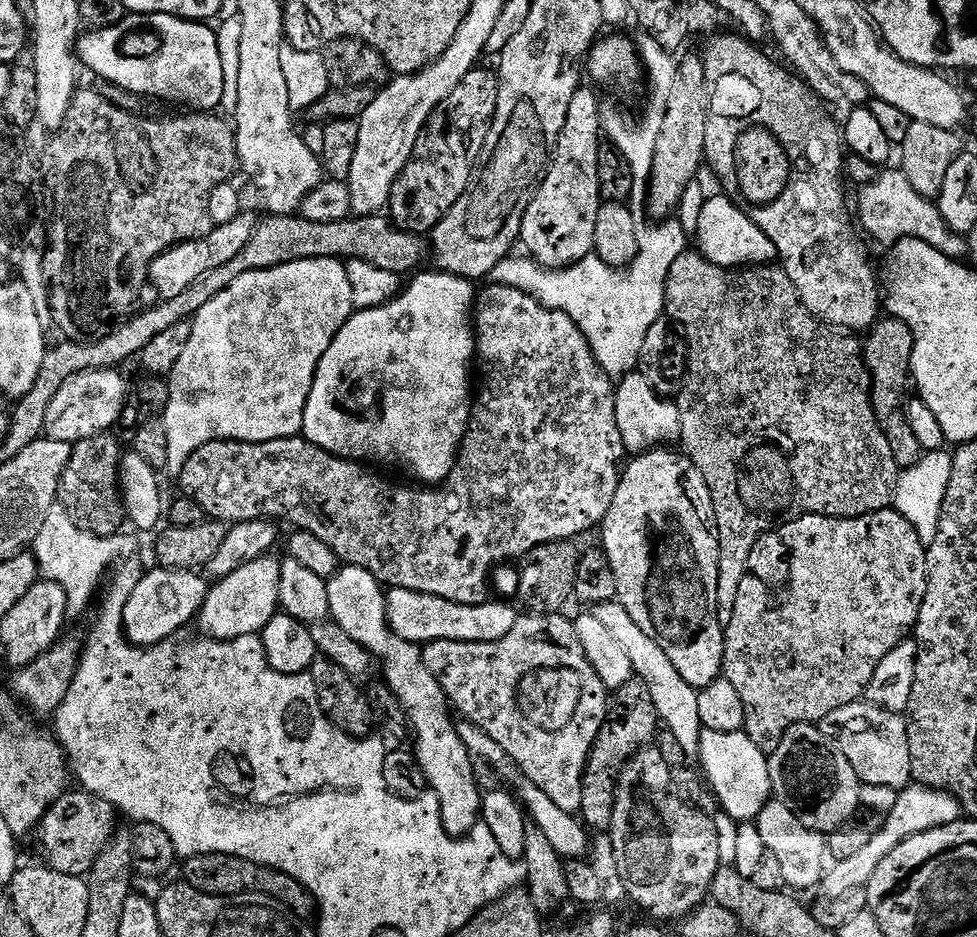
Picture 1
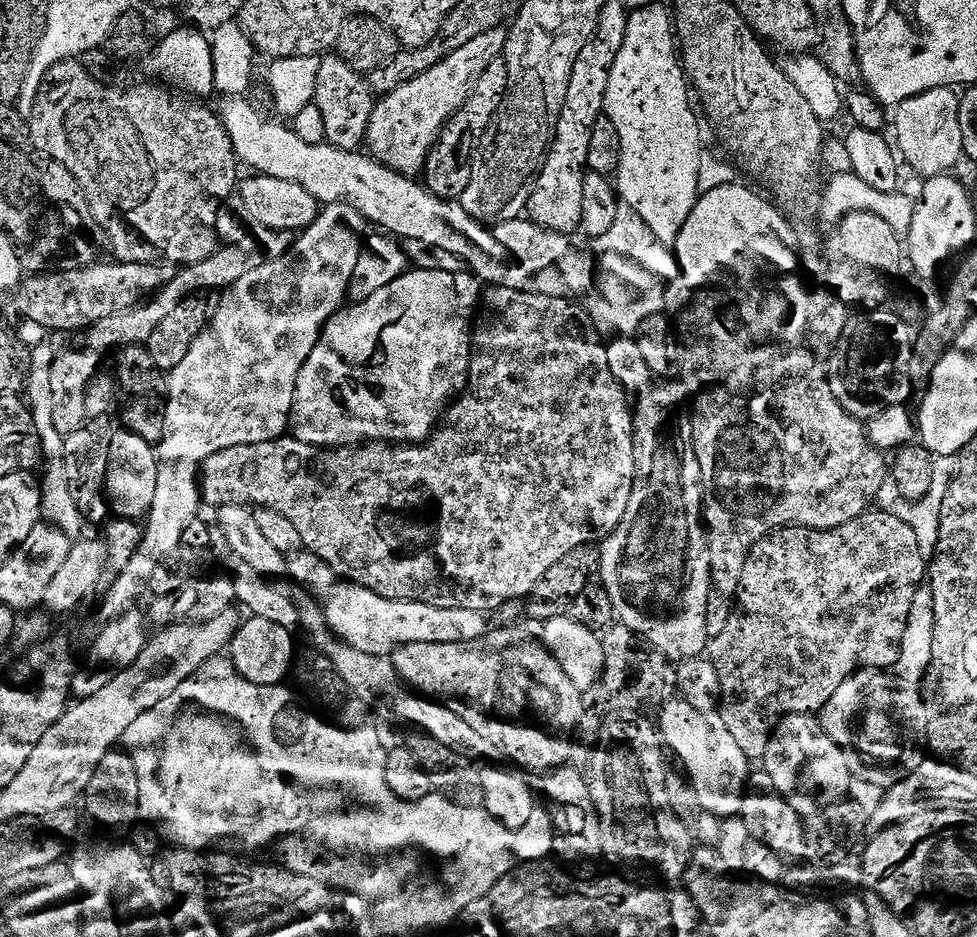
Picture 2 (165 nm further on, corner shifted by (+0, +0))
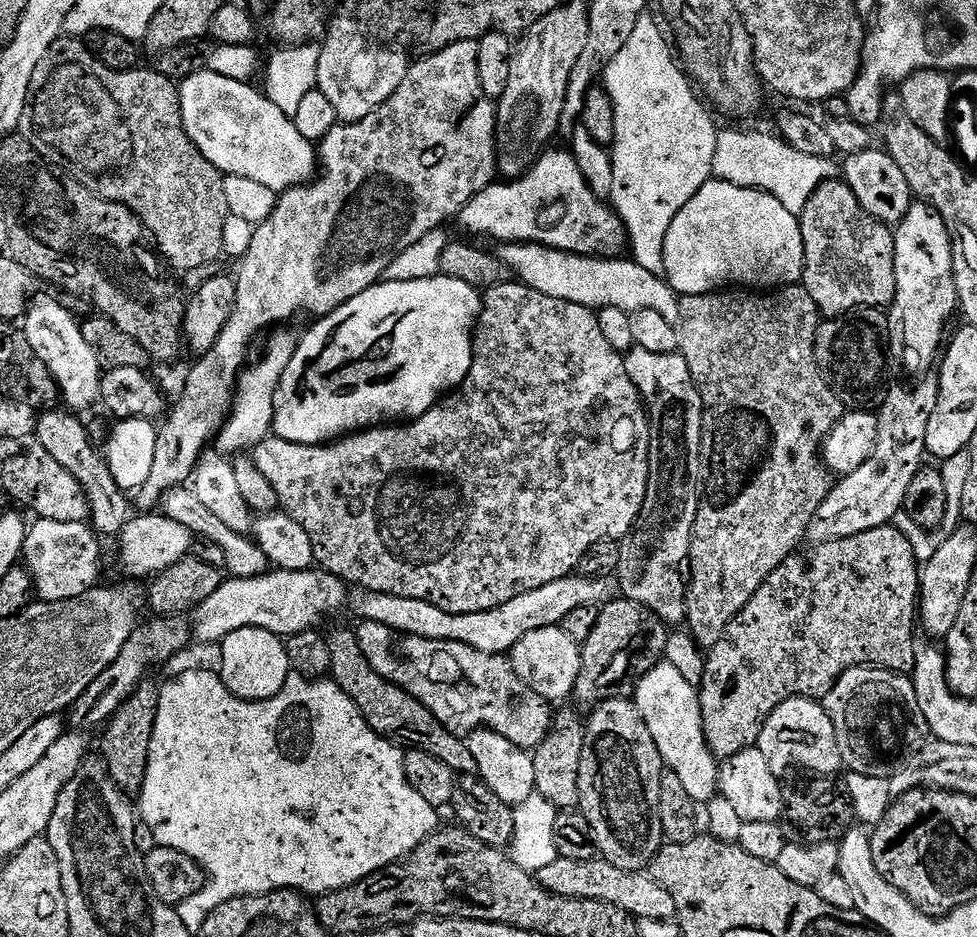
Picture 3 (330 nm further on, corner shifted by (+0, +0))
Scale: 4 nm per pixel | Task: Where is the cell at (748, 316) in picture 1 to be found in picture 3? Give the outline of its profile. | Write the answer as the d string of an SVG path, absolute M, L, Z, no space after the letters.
M789 284L787 288L765 291L763 294L753 294L748 290L717 290L701 296L686 296L680 302L680 355L686 358L686 366L690 366L690 374L694 378L696 388L704 403L704 433L700 439L700 466L702 469L702 491L698 514L692 527L692 541L688 551L688 597L686 598L686 631L701 650L711 650L718 646L718 638L726 630L726 626L754 598L754 594L778 570L778 566L786 557L793 555L796 548L808 535L808 527L818 514L818 506L832 492L834 483L833 473L829 472L822 463L822 445L834 426L846 414L845 401L834 394L834 390L820 373L816 361L816 335L822 323L822 314L810 298L810 294L800 284Z

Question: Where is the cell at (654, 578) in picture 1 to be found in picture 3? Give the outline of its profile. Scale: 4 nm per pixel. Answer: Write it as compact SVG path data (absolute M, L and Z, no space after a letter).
M633 346L624 356L624 365L626 374L630 374L630 382L634 382L634 386L640 391L640 397L648 410L650 450L644 509L636 520L636 527L619 541L620 557L614 580L620 583L619 595L623 599L638 602L638 606L650 610L669 626L680 626L685 623L689 582L688 551L702 491L700 439L704 433L704 403L690 374L690 366L686 366L686 358L679 352L654 354L651 350Z

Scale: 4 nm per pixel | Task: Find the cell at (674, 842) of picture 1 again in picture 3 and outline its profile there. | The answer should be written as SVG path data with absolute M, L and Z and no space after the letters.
M605 698L591 712L578 769L578 808L590 822L597 853L603 860L618 870L642 872L666 843L658 818L658 782L666 765L631 699Z

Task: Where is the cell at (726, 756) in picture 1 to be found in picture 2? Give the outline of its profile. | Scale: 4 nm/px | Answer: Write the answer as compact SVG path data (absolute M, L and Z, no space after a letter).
M681 698L667 700L659 709L658 731L667 751L671 755L673 752L684 763L683 771L698 794L701 809L721 818L740 815L740 806L750 780L750 761L735 744L730 730L726 730L726 722L722 722L719 711L694 710Z

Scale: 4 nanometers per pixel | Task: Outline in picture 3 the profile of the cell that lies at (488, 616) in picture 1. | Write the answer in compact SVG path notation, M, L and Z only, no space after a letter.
M269 570L263 576L255 576L254 578L242 578L241 580L228 578L221 582L218 590L214 590L214 594L210 594L210 598L206 598L206 602L202 602L196 609L194 636L197 641L201 640L202 643L213 644L213 646L219 645L230 634L234 634L234 630L242 630L243 628L270 630L278 637L287 638L299 632L319 629L321 627L319 625L320 619L323 616L338 615L343 608L346 608L349 600L350 592L344 581L323 570L306 572Z

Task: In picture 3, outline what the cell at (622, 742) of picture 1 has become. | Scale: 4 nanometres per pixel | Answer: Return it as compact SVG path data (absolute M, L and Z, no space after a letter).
M609 599L599 609L594 631L580 649L575 699L580 699L587 706L595 706L605 698L631 697L637 680L641 680L655 664L661 663L669 635L669 625L650 610L638 606L638 602Z

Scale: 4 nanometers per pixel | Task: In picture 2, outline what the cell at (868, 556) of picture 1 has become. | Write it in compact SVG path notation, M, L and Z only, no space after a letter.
M895 511L863 512L858 518L846 522L837 528L777 528L769 536L763 536L754 545L746 558L746 566L742 570L740 589L736 591L734 607L730 614L730 622L726 622L726 630L722 634L711 637L706 649L707 659L712 661L714 670L718 670L720 683L719 714L722 722L726 722L726 730L734 738L734 742L746 754L750 762L763 761L768 743L780 721L788 716L806 716L818 714L834 698L834 690L861 670L888 670L898 662L898 650L902 646L902 633L906 630L906 618L910 618L910 606L914 602L914 594L926 580L926 561L922 558L922 549L918 547L918 537L914 530L896 516Z

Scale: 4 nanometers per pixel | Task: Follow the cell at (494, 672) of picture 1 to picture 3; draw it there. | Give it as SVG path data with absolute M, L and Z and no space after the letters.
M365 620L359 626L356 641L366 654L366 662L382 678L418 698L446 730L465 738L481 730L497 732L525 750L535 750L551 731L553 705L518 678L507 655L486 654L462 642L405 636L382 622Z

